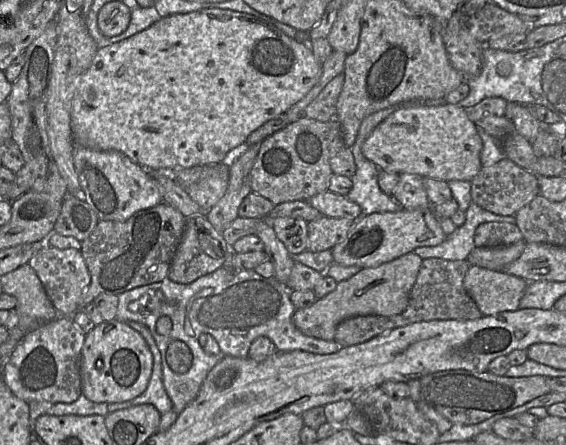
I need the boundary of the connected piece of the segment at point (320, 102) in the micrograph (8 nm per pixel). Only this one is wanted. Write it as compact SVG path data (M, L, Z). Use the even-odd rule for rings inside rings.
M343 72L334 77L307 106L305 117L321 122L337 120L337 101L344 84Z

